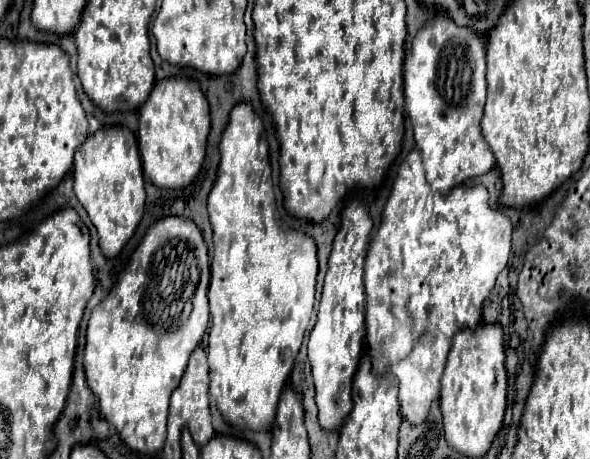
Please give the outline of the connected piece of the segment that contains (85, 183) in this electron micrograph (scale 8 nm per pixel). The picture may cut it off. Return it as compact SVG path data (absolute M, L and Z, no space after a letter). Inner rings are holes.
M121 124L97 130L75 152L73 180L73 192L97 228L101 252L107 258L115 258L135 232L145 206L143 170L135 134Z

